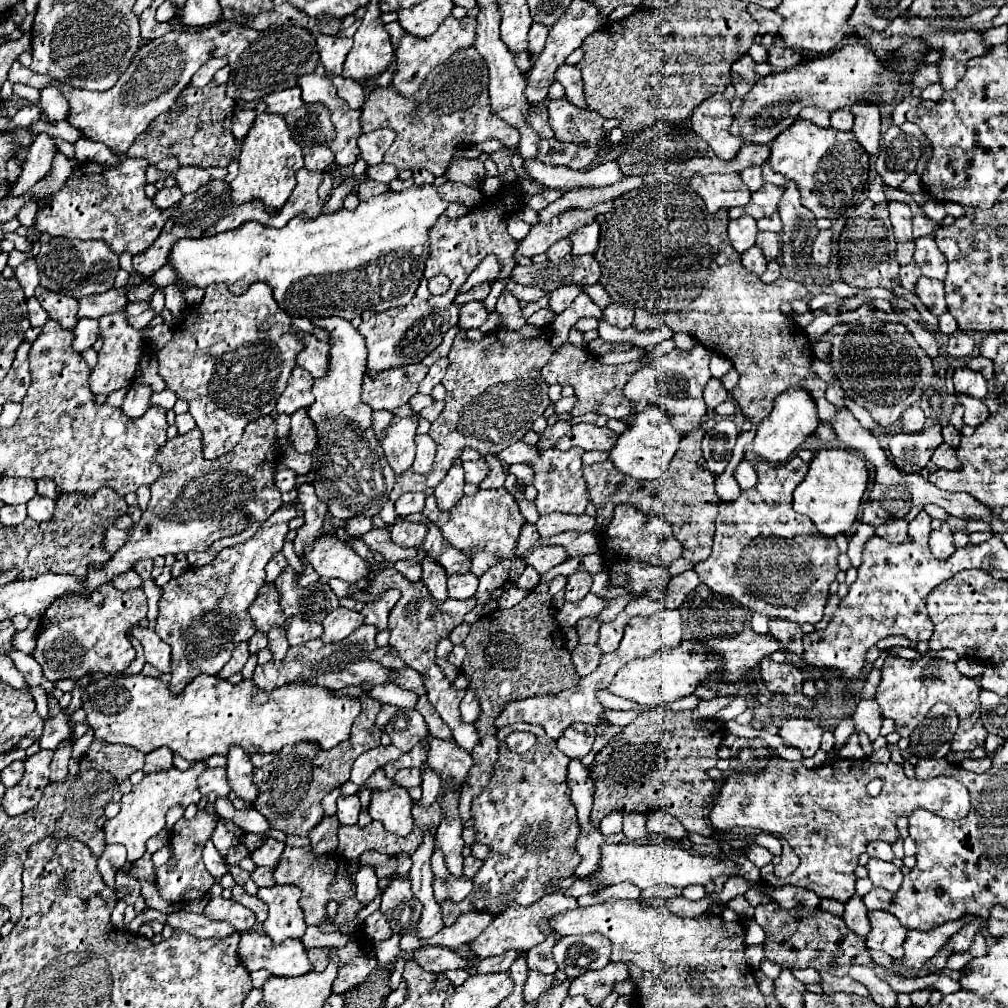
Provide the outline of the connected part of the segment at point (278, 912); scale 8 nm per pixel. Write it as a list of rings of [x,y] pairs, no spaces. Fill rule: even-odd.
[[[273,885],[259,889],[257,897],[269,905],[269,915],[263,921],[263,931],[273,939],[273,943],[281,943],[287,937],[301,939],[305,933],[303,911],[299,907],[301,889],[295,885]]]

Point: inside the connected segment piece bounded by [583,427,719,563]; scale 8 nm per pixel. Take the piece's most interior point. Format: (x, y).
(686, 497)

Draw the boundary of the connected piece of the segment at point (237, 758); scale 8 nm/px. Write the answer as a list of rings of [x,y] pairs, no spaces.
[[[231,747],[227,755],[227,777],[231,789],[241,797],[245,803],[255,803],[259,795],[259,787],[253,783],[253,765],[249,755],[241,747]]]

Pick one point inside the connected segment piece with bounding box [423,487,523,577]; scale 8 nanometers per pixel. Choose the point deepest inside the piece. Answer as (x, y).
(485, 526)

